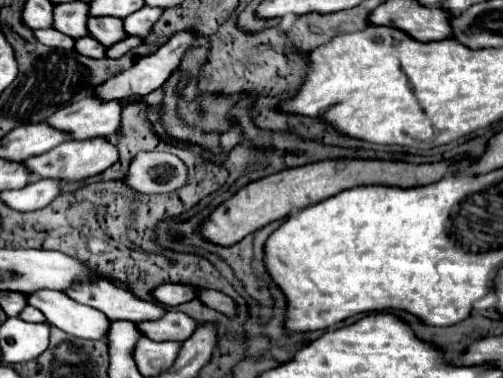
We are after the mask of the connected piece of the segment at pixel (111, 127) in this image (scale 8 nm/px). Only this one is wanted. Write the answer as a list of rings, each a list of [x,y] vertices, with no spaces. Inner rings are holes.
[[[90,97],[68,107],[62,107],[52,117],[48,125],[68,131],[70,139],[90,139],[90,137],[108,137],[120,129],[122,111],[126,101],[104,101],[100,97]]]

